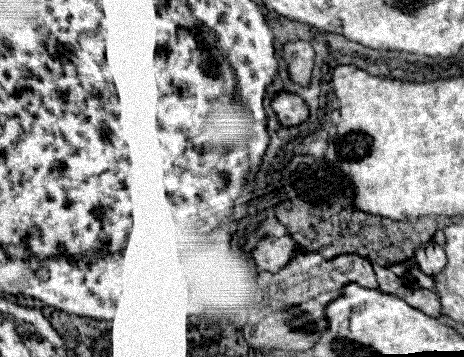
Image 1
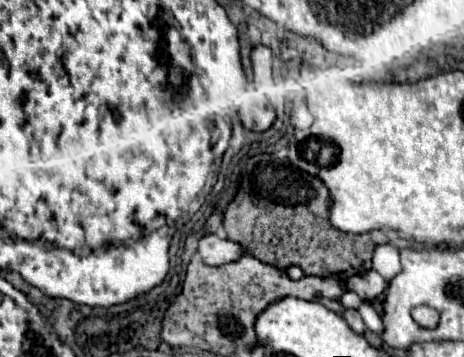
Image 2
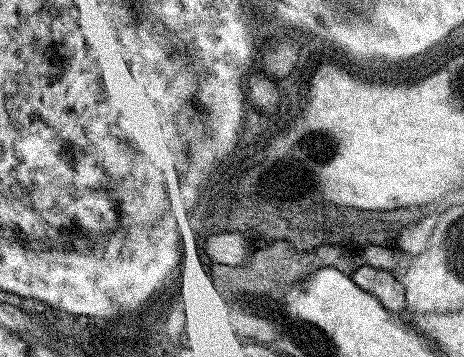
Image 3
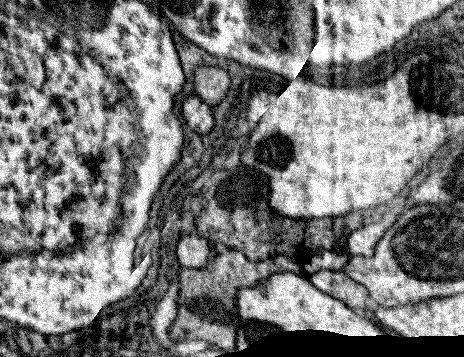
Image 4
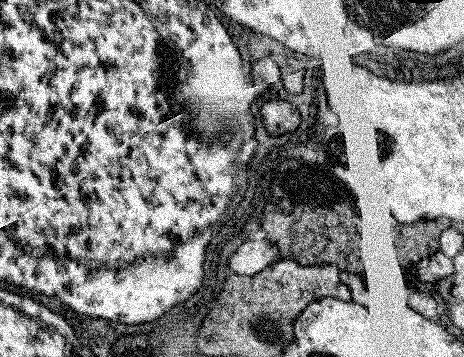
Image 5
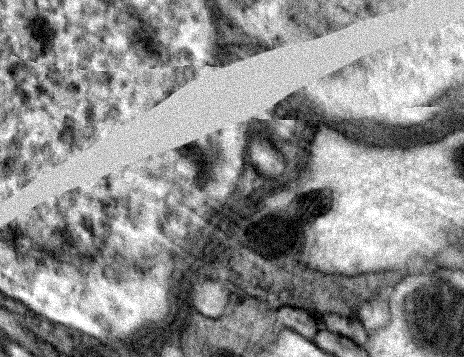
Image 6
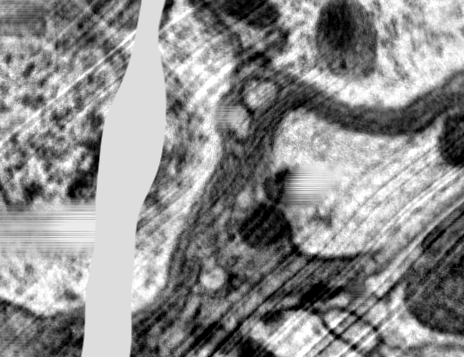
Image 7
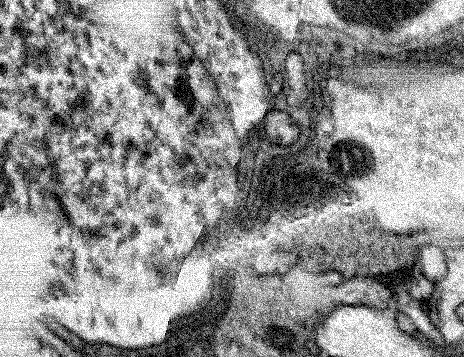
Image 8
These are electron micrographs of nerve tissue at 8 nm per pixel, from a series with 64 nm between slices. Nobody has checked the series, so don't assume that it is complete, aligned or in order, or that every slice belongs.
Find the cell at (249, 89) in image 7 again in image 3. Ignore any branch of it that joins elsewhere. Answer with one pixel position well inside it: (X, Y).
(281, 55)

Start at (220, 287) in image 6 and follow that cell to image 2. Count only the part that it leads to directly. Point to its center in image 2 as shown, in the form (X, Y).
(212, 251)

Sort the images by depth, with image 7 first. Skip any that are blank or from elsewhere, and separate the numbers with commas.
7, 4, 3, 6, 1, 5, 2, 8

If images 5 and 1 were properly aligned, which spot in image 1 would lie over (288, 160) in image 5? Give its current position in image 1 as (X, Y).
(303, 155)

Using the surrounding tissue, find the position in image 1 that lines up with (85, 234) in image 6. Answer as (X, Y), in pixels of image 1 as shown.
(94, 223)

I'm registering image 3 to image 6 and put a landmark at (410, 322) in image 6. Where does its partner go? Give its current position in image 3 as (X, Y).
(454, 247)

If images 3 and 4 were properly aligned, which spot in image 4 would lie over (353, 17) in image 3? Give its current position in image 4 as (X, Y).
(290, 40)

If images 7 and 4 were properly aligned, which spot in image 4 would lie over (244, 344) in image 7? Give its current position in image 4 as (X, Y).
(233, 313)

